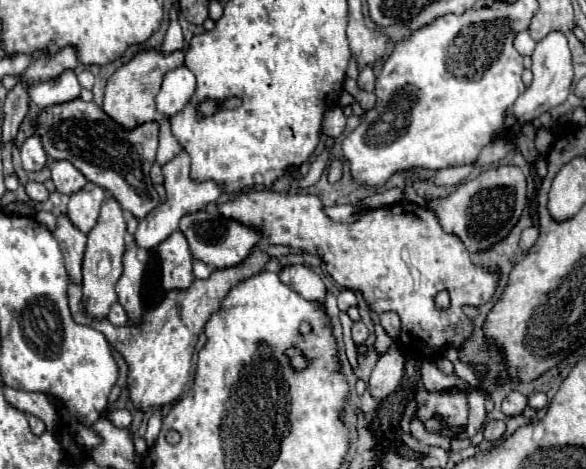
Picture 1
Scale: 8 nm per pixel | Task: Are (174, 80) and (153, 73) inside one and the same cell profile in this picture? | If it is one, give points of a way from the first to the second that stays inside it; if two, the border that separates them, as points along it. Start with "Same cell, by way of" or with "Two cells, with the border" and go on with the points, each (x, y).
Two cells, with the border (169, 118), (157, 111), (155, 99), (159, 94), (163, 77), (167, 74), (167, 71), (181, 67), (184, 64)

